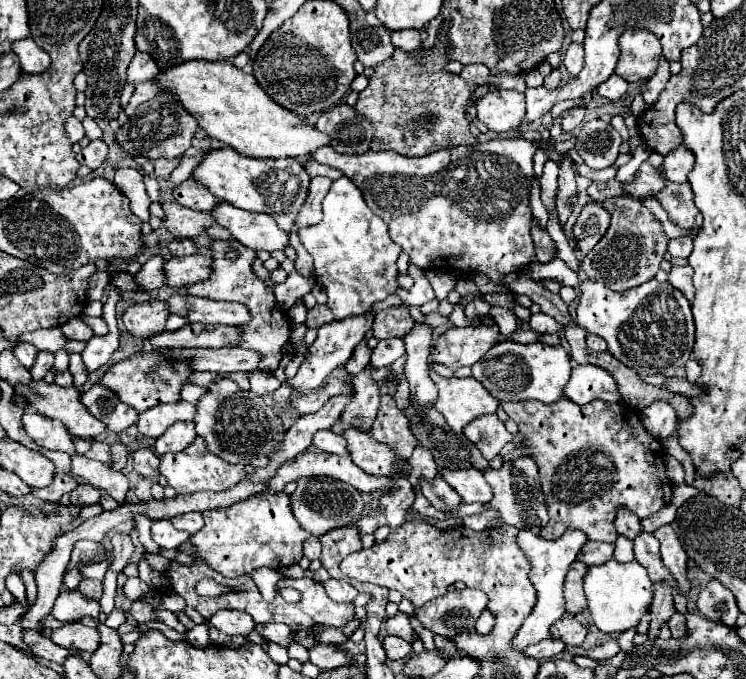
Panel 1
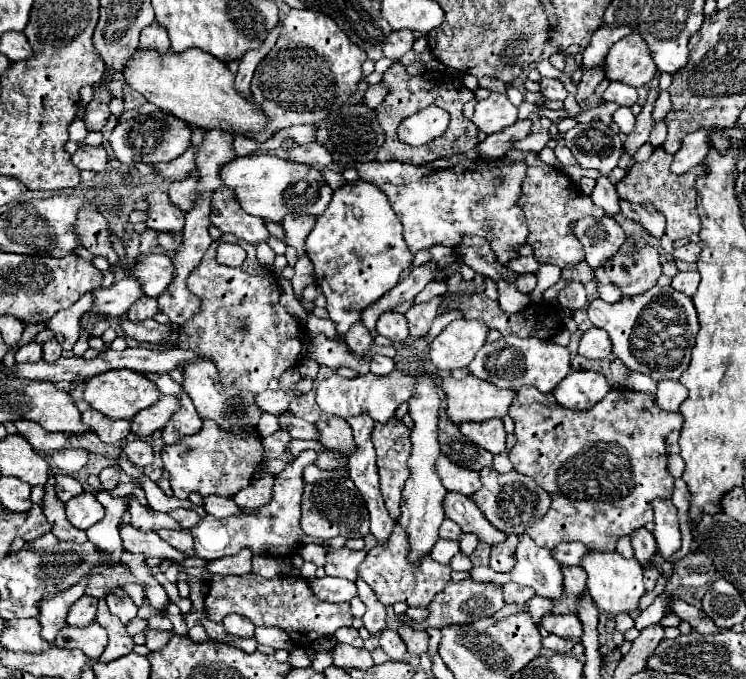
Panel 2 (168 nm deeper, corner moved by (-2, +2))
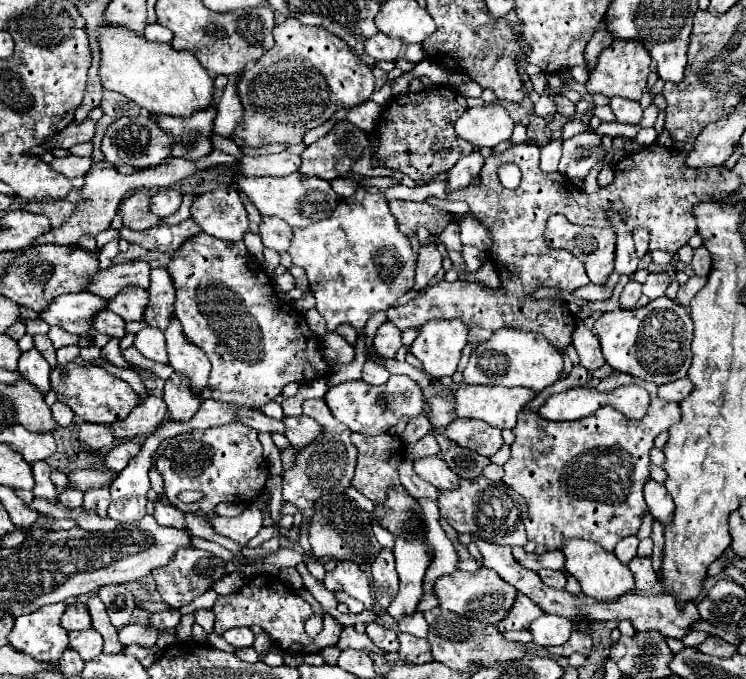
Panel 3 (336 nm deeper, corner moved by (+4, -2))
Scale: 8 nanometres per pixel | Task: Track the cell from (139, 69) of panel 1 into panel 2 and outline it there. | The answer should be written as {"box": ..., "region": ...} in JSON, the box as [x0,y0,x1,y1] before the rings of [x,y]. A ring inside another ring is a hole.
{"box":[140,23,170,55],"region":[[[156,23],[146,27],[140,35],[140,49],[142,51],[156,51],[158,55],[166,53],[170,49],[170,41],[168,41],[166,31]]]}

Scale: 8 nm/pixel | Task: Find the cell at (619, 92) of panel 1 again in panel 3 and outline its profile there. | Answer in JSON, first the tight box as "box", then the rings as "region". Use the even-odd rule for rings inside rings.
{"box":[610,97,644,125],"region":[[[612,97],[610,107],[612,107],[612,111],[614,111],[614,115],[620,123],[636,125],[636,123],[640,123],[640,119],[644,115],[644,109],[642,109],[640,103],[628,101],[628,99],[622,99],[622,97]]]}

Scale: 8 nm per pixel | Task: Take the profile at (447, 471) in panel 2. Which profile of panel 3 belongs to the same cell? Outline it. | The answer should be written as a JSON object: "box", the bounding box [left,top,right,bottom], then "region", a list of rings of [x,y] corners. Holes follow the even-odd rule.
{"box":[414,455,460,489],"region":[[[438,455],[422,457],[414,461],[414,469],[418,477],[432,483],[436,489],[456,489],[458,487],[460,477],[454,471],[450,471],[450,467]]]}

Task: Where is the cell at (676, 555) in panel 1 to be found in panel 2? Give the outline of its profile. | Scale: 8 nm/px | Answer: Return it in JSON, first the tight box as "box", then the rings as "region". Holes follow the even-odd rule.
{"box":[654,501,680,561],"region":[[[654,501],[654,537],[658,543],[658,553],[670,561],[672,555],[680,549],[680,529],[676,507],[672,501]]]}

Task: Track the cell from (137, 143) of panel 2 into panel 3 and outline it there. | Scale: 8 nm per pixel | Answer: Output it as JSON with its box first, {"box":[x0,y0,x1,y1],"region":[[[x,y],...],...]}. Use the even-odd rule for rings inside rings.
{"box":[102,117,172,167],"region":[[[122,117],[122,119],[116,119],[106,129],[104,141],[102,141],[102,153],[104,153],[106,161],[112,165],[130,163],[136,167],[156,167],[164,159],[170,157],[170,145],[172,145],[172,137],[168,137],[168,133],[164,133],[152,119],[148,119],[148,117]]]}

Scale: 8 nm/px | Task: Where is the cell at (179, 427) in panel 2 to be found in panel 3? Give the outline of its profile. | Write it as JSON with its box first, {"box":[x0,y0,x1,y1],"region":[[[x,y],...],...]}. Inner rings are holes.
{"box":[164,373,200,421],"region":[[[172,373],[164,385],[164,401],[168,405],[170,417],[176,421],[188,421],[200,407],[200,397],[194,395],[188,377],[182,373]]]}

